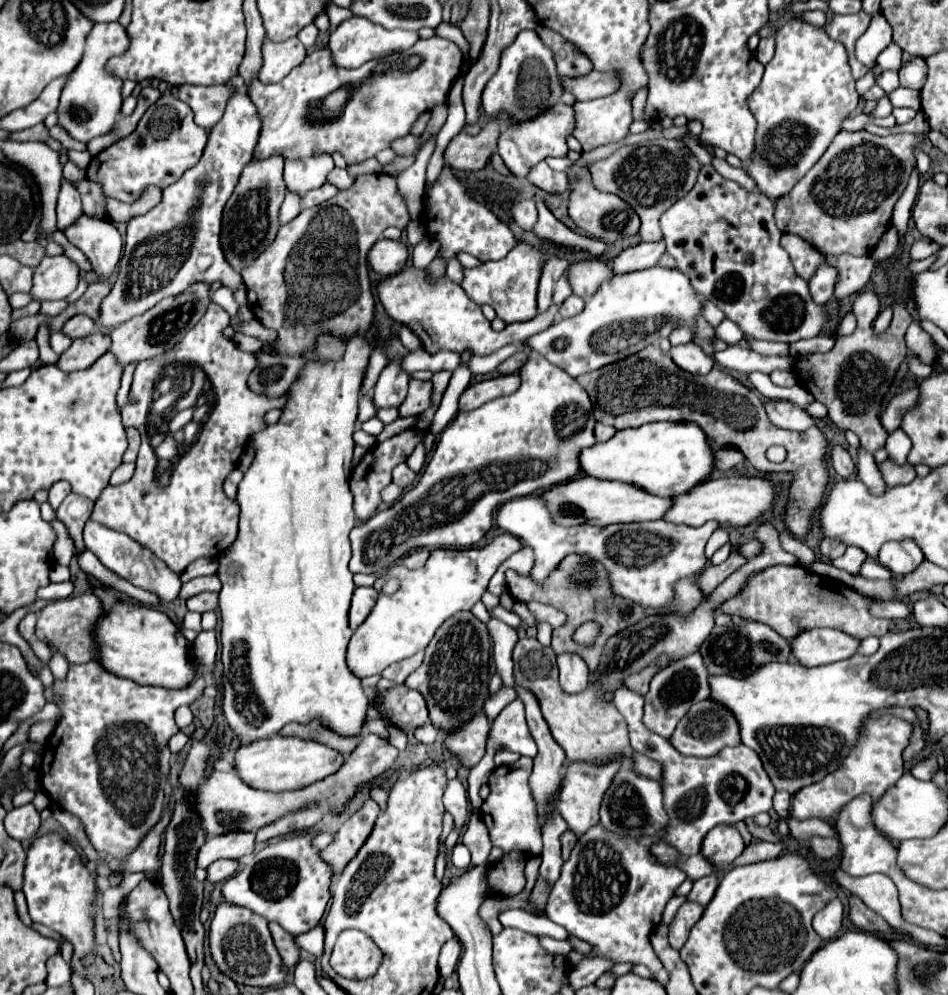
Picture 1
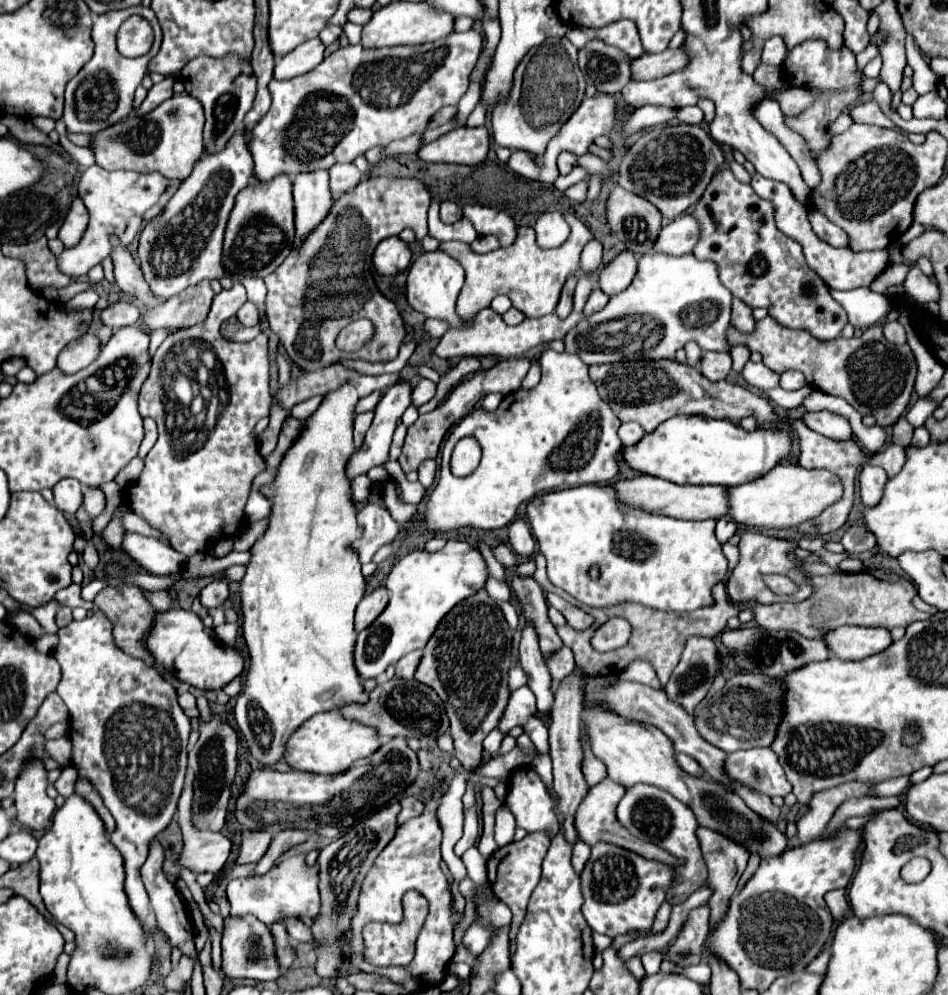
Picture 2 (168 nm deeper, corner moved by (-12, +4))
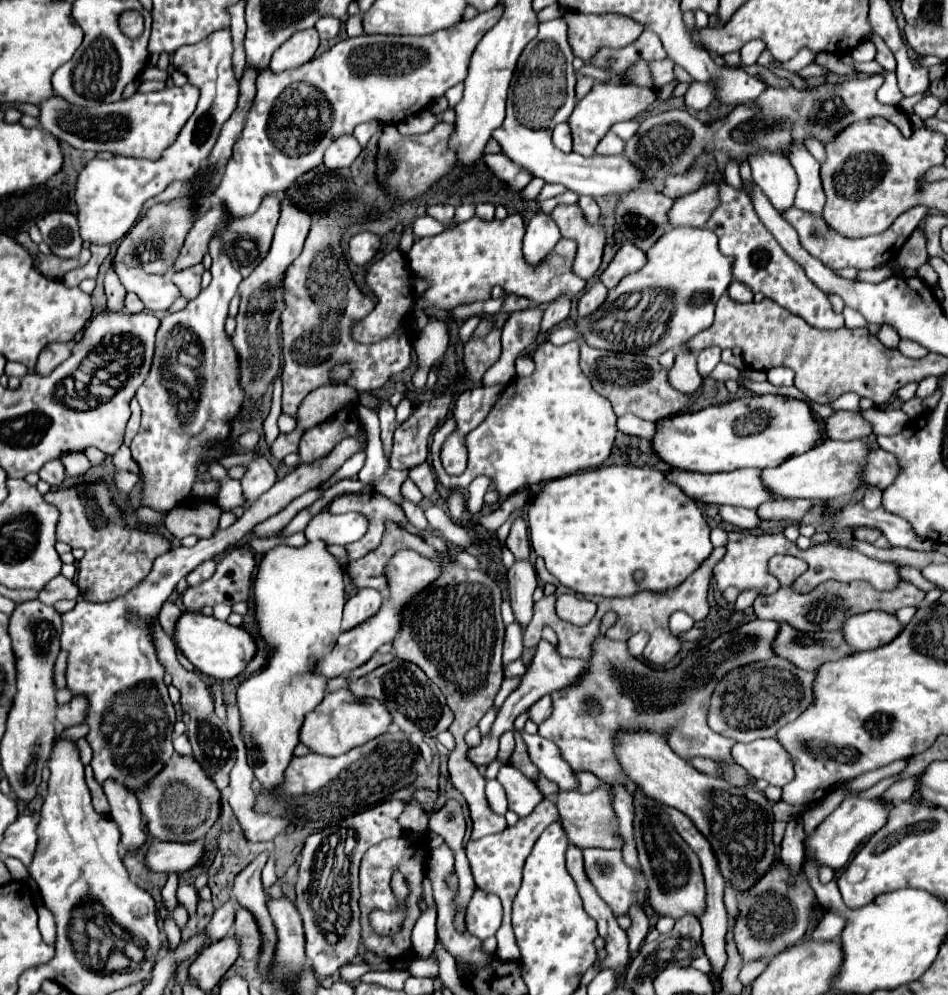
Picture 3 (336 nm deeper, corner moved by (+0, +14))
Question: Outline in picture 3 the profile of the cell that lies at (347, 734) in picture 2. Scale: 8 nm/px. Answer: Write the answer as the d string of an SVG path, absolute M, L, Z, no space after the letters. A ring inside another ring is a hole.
M340 689L328 693L322 699L322 703L304 717L300 729L300 743L304 743L312 753L338 757L350 751L352 747L364 745L366 741L382 735L388 725L390 725L390 717L384 705L380 705L378 701L364 701L364 703L356 701L352 699L352 693L348 693L348 689Z

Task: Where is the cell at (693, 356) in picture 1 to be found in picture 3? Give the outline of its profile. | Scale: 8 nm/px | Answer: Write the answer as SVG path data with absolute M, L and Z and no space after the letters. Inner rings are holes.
M706 347L698 353L698 373L702 379L706 379L714 367L718 365L718 355L720 355L720 347Z

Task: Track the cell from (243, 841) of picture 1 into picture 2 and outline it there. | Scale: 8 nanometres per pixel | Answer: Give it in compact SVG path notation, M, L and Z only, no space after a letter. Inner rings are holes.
M194 779L190 785L184 787L178 801L178 815L183 834L184 847L178 865L192 871L195 875L214 873L218 875L230 855L230 839L222 833L214 831L200 831L192 823L192 801L194 794Z

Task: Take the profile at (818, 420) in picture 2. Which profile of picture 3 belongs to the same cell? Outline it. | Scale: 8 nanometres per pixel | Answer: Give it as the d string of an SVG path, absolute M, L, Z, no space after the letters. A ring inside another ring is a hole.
M834 411L824 421L824 433L828 439L834 439L834 441L852 441L852 439L864 439L872 435L872 429L860 417L860 413Z

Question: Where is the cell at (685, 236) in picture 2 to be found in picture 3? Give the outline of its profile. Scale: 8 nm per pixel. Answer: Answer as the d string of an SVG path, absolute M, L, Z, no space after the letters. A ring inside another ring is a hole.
M710 183L698 191L680 197L668 211L670 227L704 227L708 213L716 207L716 185Z

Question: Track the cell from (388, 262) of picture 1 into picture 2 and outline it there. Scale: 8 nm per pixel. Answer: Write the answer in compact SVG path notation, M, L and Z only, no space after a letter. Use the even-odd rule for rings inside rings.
M388 237L378 243L372 255L372 265L380 275L398 275L408 269L410 259L412 253L408 245L400 237Z

